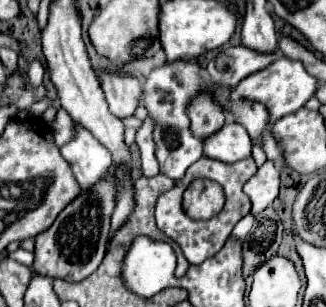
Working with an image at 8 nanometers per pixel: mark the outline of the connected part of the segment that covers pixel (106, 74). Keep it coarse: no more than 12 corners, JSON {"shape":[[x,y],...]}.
{"shape":[[100,70],[100,84],[118,118],[138,106],[140,80]]}

